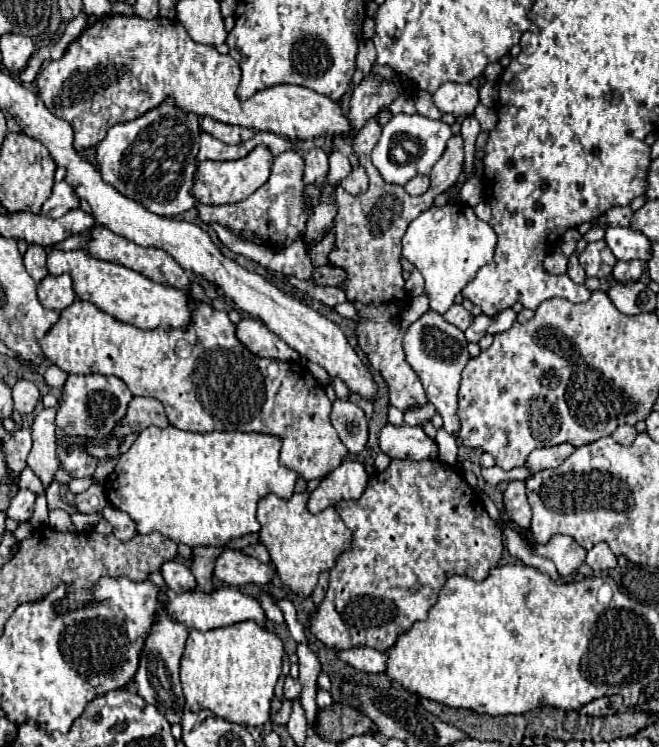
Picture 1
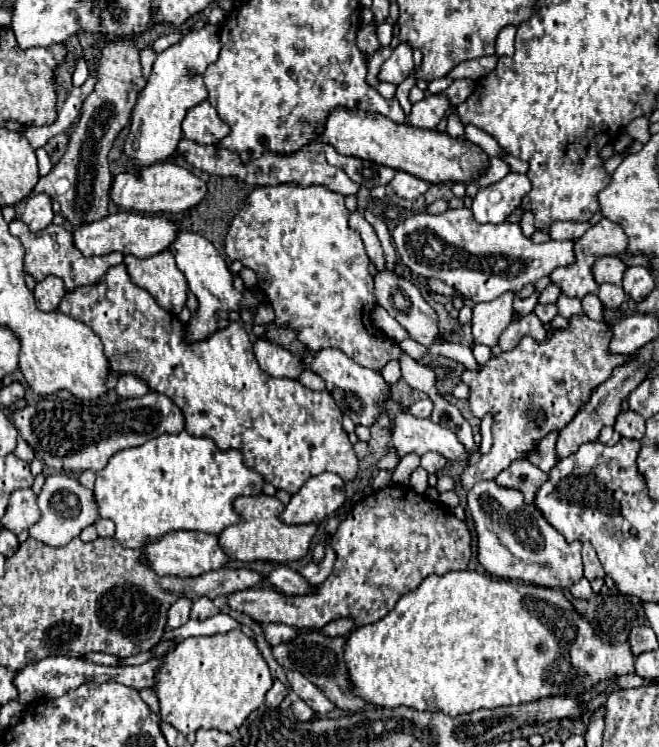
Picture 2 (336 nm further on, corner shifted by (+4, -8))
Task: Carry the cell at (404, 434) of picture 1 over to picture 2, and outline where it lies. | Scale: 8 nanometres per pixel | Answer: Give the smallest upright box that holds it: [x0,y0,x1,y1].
[420,453,446,473]

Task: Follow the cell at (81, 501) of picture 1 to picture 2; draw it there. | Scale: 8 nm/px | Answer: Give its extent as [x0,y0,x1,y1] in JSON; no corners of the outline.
[28,473,98,547]

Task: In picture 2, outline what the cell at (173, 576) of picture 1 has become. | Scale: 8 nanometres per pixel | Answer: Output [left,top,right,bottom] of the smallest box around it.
[190,597,220,621]

